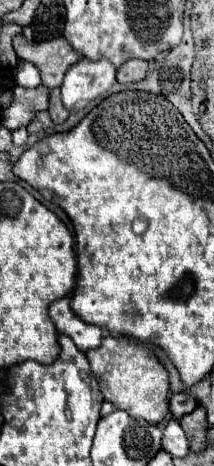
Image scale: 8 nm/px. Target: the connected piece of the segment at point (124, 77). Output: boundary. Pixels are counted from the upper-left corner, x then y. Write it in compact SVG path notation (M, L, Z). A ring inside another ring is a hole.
M128 60L118 68L118 82L120 84L132 84L144 80L148 74L148 62L146 60Z

